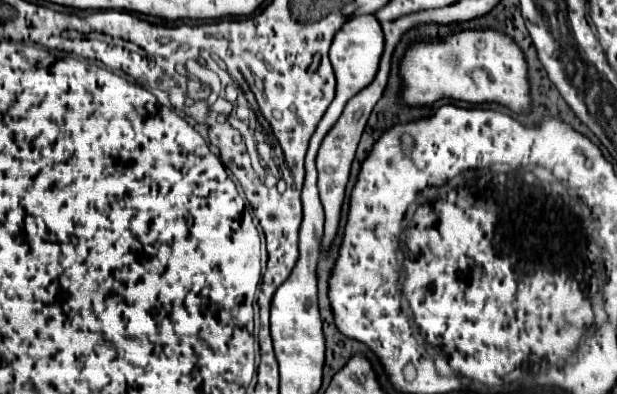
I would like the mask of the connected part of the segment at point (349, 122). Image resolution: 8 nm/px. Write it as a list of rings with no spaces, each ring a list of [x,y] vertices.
[[[364,87],[358,95],[354,95],[348,105],[344,107],[344,113],[340,115],[338,123],[328,131],[328,135],[324,137],[318,157],[316,157],[316,167],[318,167],[318,189],[320,189],[320,201],[324,205],[324,241],[322,245],[328,247],[336,235],[338,229],[338,219],[340,219],[340,207],[342,207],[342,199],[344,199],[344,189],[348,183],[348,175],[350,175],[350,165],[354,161],[354,153],[356,153],[356,145],[360,141],[360,135],[366,127],[366,121],[374,109],[374,105],[380,101],[384,87]]]

